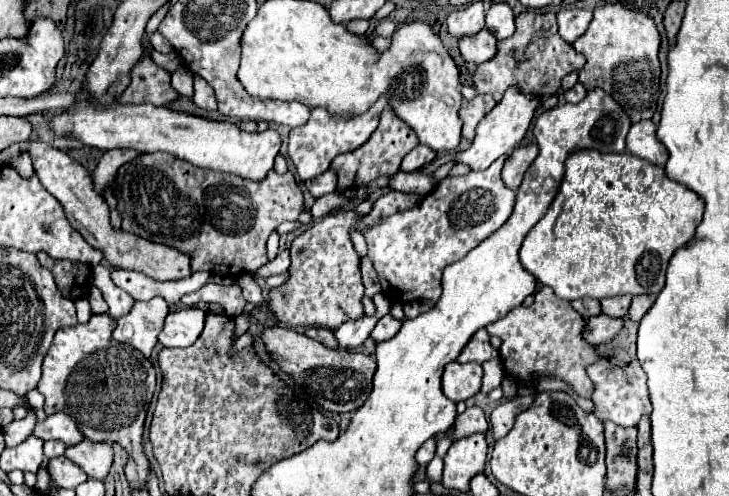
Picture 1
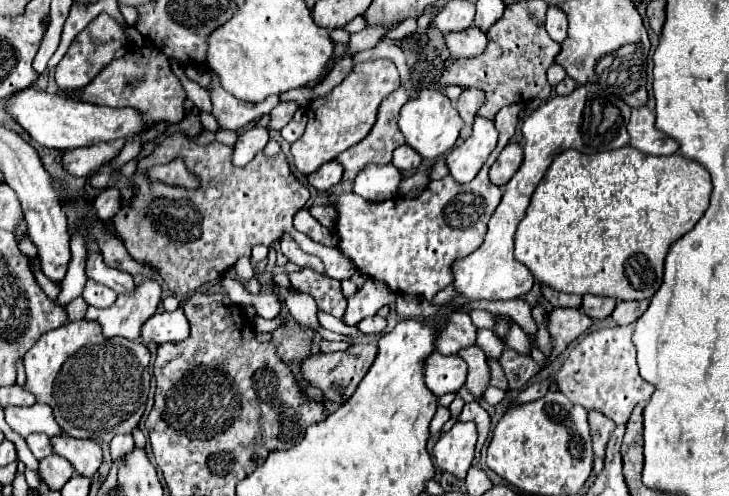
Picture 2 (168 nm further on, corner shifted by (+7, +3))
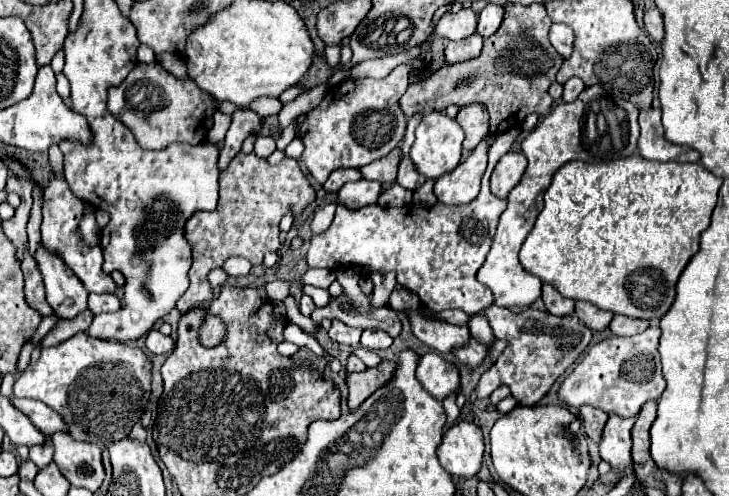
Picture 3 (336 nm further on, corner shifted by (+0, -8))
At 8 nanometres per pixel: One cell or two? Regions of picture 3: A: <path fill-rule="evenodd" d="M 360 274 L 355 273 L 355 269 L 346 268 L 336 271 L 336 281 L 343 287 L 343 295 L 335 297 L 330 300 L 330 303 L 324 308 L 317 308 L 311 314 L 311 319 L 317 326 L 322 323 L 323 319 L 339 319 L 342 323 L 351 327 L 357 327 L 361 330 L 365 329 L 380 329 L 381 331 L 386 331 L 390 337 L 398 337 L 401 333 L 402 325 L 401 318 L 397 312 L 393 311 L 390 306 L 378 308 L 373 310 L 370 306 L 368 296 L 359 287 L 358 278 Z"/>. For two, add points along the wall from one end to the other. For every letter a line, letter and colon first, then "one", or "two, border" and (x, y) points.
A: one

